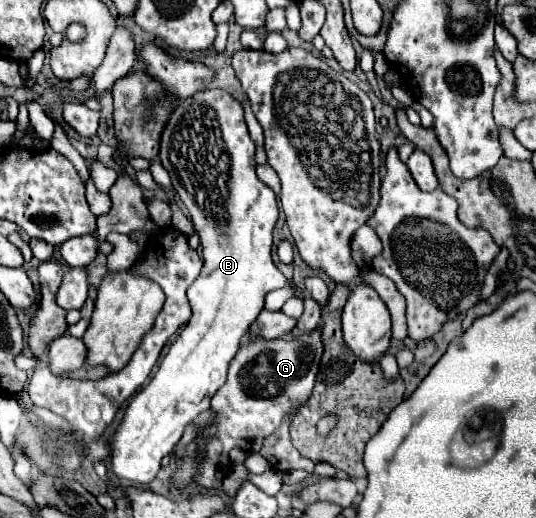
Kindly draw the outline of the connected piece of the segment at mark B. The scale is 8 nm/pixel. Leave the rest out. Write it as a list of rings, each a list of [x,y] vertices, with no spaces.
[[[202,90],[180,102],[162,130],[160,136],[160,154],[162,166],[172,178],[172,186],[188,206],[194,228],[202,242],[204,268],[194,284],[188,288],[188,300],[192,306],[192,318],[186,328],[178,334],[168,354],[164,356],[154,378],[134,396],[130,402],[120,428],[110,440],[112,472],[118,478],[125,478],[140,484],[149,484],[160,470],[160,460],[166,454],[172,454],[174,446],[182,438],[184,428],[194,422],[202,412],[210,410],[210,400],[216,390],[224,384],[228,364],[240,348],[242,336],[248,332],[250,324],[256,320],[264,308],[264,298],[268,292],[292,286],[296,298],[304,298],[300,286],[290,282],[272,262],[272,230],[278,220],[278,202],[276,194],[256,176],[254,160],[254,142],[250,140],[244,110],[238,100],[234,100],[224,90]]]

